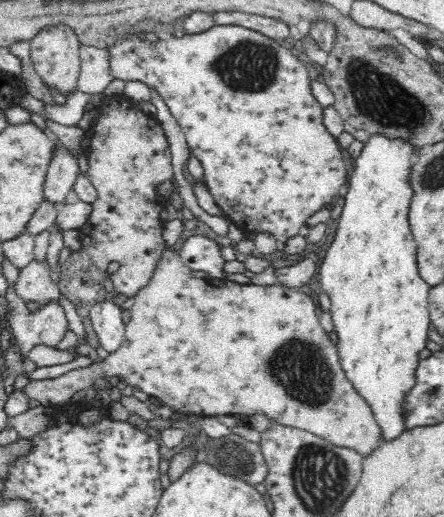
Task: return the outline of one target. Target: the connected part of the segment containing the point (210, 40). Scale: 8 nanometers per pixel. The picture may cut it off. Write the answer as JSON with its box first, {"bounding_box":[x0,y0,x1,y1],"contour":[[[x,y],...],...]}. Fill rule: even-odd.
{"bounding_box":[105,25,348,250],"contour":[[[216,25],[208,30],[188,33],[183,36],[176,36],[174,33],[168,38],[158,38],[153,35],[135,33],[126,31],[118,35],[113,43],[105,47],[107,54],[107,69],[109,77],[113,81],[132,84],[144,84],[148,86],[158,98],[164,102],[174,120],[180,125],[182,133],[186,137],[186,142],[191,156],[194,156],[203,164],[206,174],[206,187],[214,197],[216,204],[223,212],[233,220],[235,225],[244,231],[253,231],[254,233],[267,233],[274,237],[276,249],[280,250],[288,238],[299,235],[299,228],[306,224],[310,216],[314,216],[318,210],[334,206],[335,201],[339,199],[338,190],[347,183],[348,166],[341,156],[341,147],[337,139],[330,134],[325,126],[324,112],[325,108],[314,97],[312,92],[312,82],[308,68],[298,59],[297,53],[282,48],[280,42],[270,38],[255,30],[250,30],[245,26],[238,25]]]}

